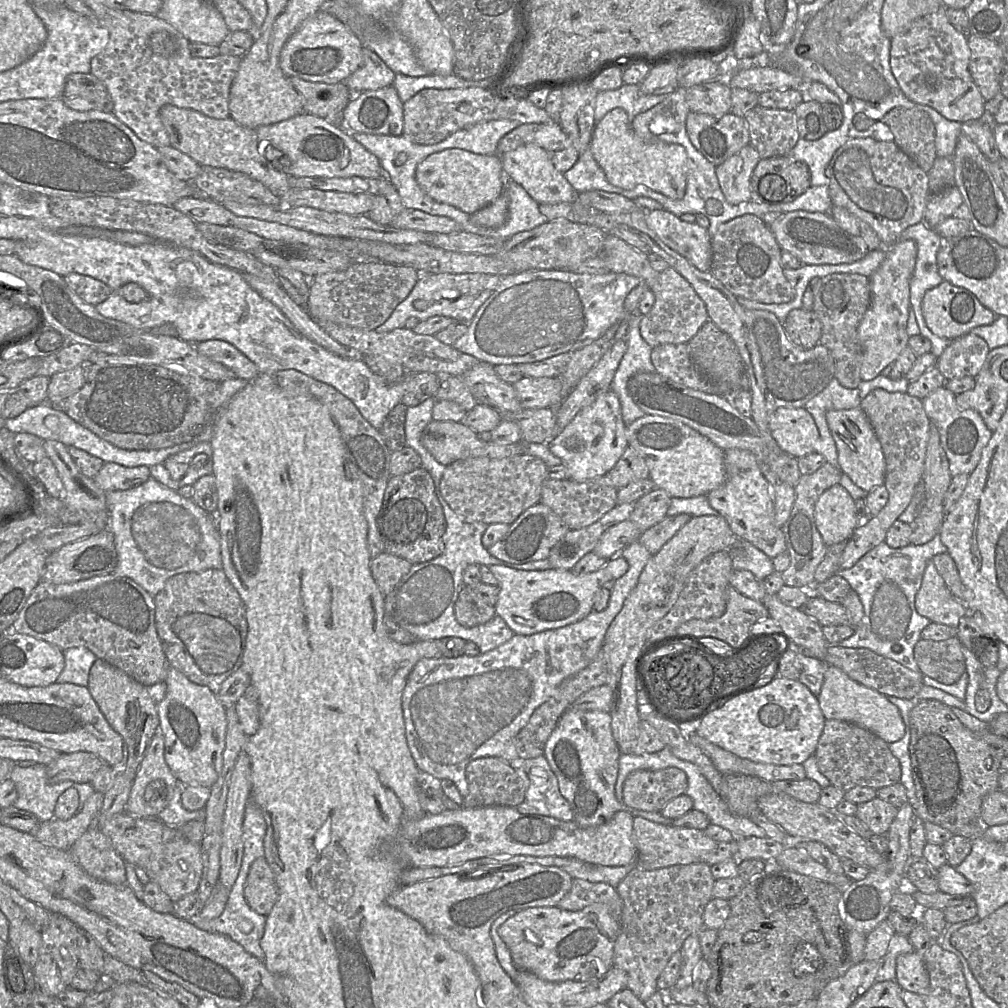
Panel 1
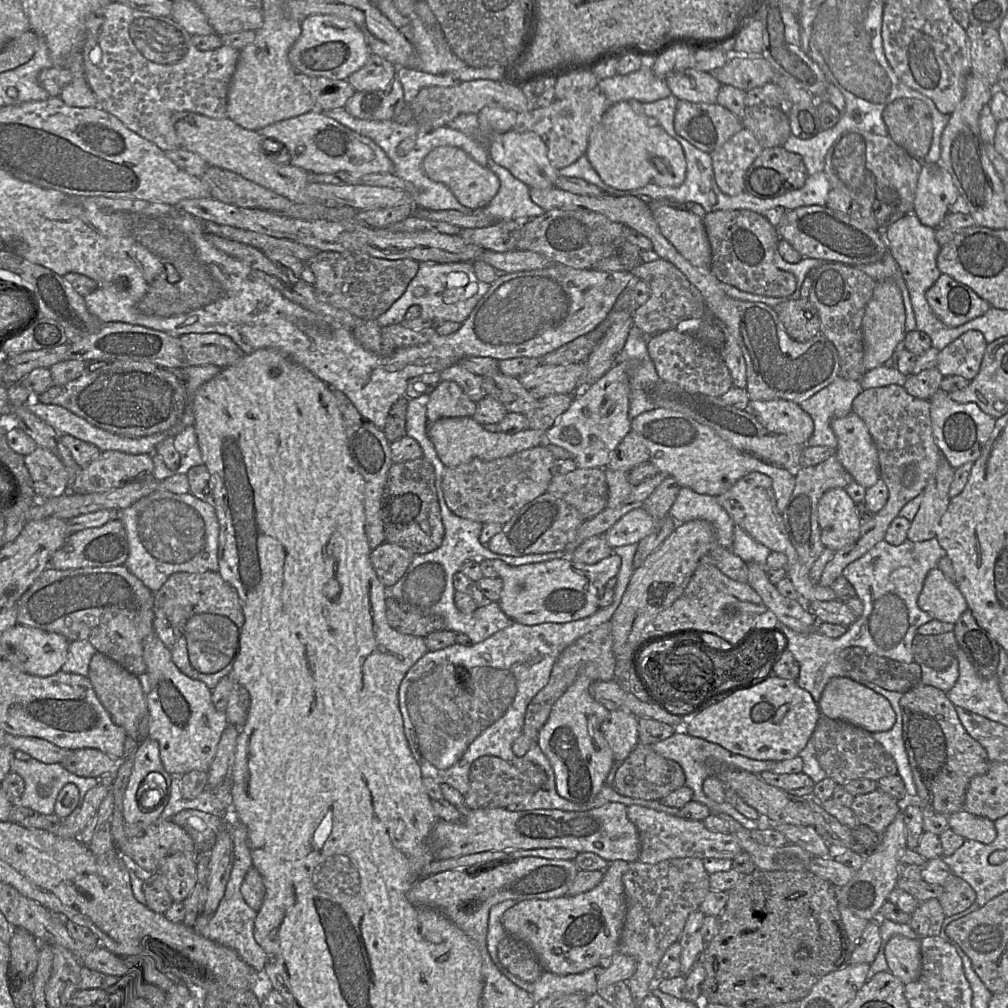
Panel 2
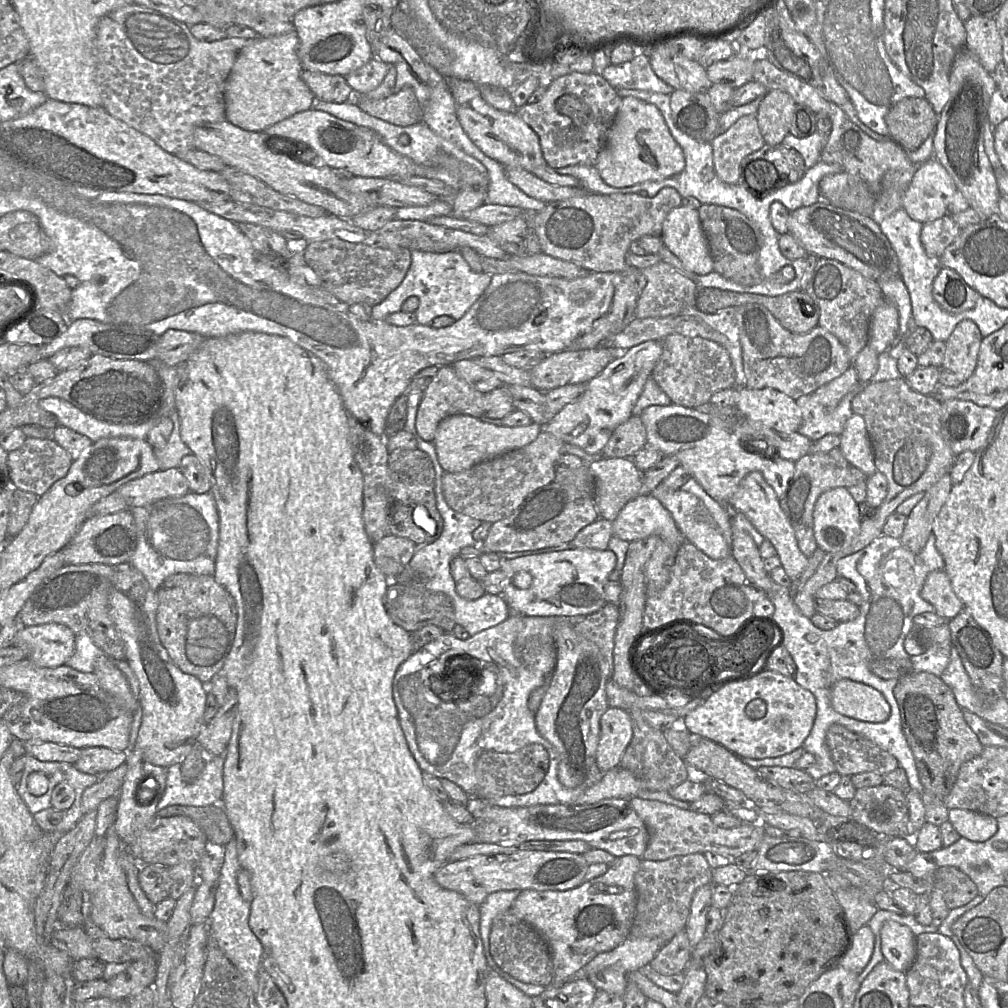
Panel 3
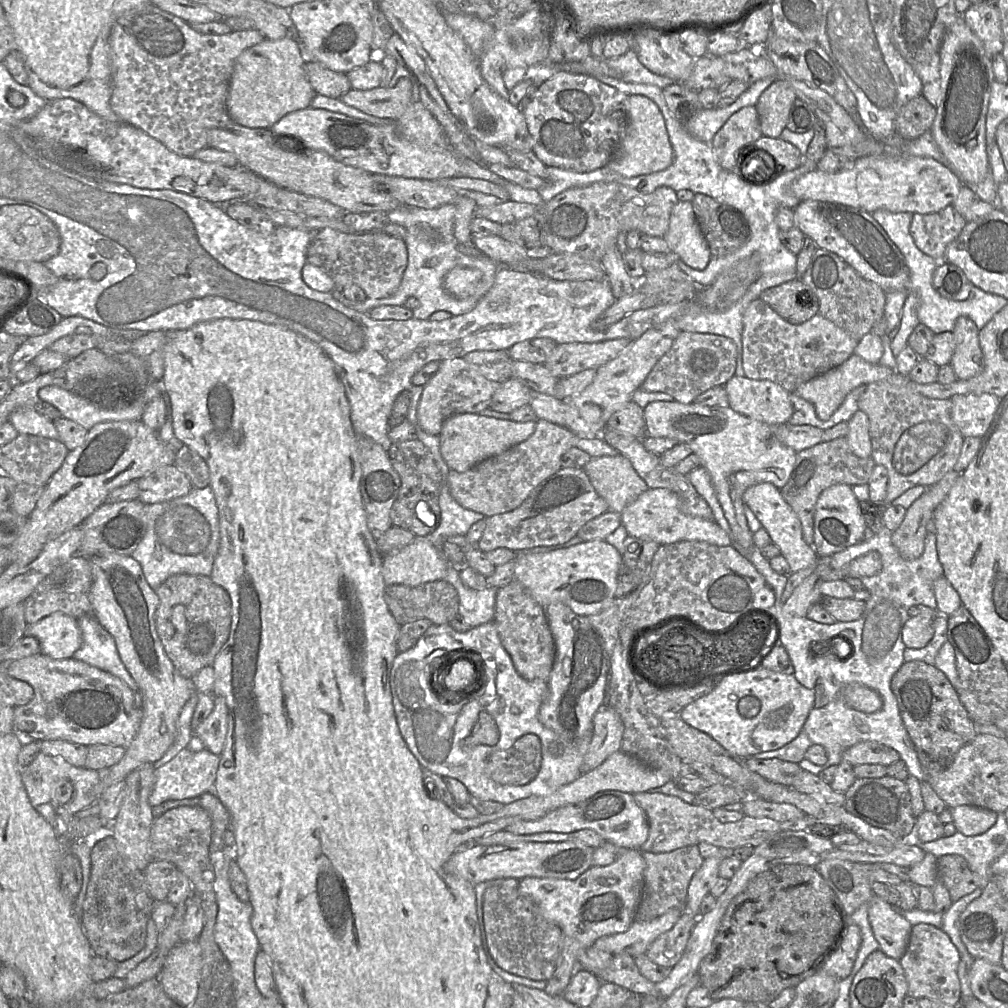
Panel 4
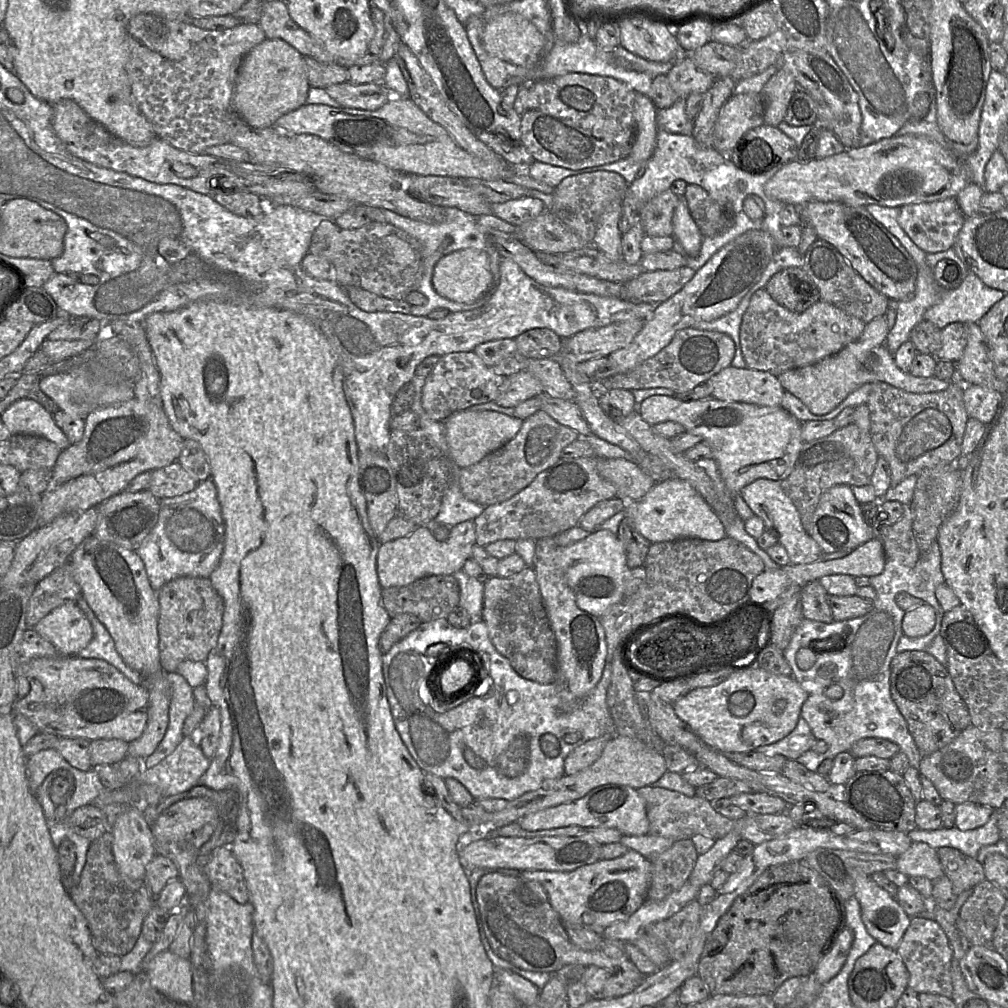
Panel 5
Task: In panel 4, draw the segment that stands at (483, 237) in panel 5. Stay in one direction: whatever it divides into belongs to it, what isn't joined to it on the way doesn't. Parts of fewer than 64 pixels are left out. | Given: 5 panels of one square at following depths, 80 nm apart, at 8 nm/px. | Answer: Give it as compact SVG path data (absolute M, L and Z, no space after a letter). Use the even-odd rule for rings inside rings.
M448 203L431 209L400 206L387 212L387 218L390 223L401 225L406 229L403 241L408 249L407 267L399 287L393 294L379 299L367 297L366 301L358 302L357 305L353 304L353 308L359 312L367 313L381 305L404 305L407 298L414 296L420 301L420 305L412 310L413 318L415 319L429 320L430 316L437 311L447 311L453 316L459 316L471 311L492 287L498 265L495 260L483 253L470 256L458 249L452 228L455 211L455 205ZM456 266L476 268L482 273L482 279L474 294L464 299L457 299L451 296L444 290L442 285L444 276Z

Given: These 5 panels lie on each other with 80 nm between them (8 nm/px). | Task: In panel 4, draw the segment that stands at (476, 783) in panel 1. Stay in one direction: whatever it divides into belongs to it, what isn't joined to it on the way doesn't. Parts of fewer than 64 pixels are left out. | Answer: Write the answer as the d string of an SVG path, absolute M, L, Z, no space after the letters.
M526 734L509 748L491 753L485 760L485 773L501 785L526 785L537 776L541 760L542 745L539 737Z

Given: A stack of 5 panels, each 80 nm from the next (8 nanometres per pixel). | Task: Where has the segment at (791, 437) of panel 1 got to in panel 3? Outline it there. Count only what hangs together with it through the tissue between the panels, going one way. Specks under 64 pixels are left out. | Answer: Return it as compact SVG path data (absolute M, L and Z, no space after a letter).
M738 387L736 408L751 420L781 433L799 430L802 413L796 401L773 388Z

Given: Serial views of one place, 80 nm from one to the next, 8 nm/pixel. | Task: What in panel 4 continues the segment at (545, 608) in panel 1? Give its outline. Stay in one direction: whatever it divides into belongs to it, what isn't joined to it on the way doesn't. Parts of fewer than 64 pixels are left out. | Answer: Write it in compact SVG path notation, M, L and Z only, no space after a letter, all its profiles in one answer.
M592 540L549 552L518 554L514 563L514 579L520 582L542 607L561 602L570 607L574 613L589 616L606 609L614 601L618 575L623 566L623 556L606 540Z

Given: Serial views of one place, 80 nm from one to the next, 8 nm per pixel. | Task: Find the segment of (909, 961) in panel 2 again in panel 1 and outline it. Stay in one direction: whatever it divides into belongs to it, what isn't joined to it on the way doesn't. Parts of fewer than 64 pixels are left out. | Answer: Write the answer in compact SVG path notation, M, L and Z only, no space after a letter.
M914 950L898 956L895 981L903 991L927 995L930 982L923 957Z

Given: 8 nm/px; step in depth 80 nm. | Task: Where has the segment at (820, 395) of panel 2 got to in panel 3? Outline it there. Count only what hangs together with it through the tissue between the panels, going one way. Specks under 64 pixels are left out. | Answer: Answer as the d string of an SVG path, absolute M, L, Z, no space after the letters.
M861 384L850 391L832 412L828 412L814 394L799 397L795 400L802 413L798 431L813 442L827 434L840 436L846 421L853 415L852 400L863 386Z

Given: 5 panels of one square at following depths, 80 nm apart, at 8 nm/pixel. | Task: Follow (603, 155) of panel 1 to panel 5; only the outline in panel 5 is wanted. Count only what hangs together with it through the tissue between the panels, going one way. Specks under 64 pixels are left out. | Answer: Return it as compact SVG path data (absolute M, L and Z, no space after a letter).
M636 93L634 99L635 137L629 156L637 163L646 163L656 148L657 111L648 96Z

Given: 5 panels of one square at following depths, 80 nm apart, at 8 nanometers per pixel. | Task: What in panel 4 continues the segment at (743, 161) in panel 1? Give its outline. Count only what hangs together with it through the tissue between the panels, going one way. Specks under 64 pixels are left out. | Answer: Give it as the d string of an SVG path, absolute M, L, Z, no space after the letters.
M747 106L731 115L710 145L719 165L727 171L734 171L738 151L762 135L756 106Z

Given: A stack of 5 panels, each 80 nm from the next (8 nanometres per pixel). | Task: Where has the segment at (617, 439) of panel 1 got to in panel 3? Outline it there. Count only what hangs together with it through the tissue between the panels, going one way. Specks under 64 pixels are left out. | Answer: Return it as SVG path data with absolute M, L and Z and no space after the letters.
M659 340L646 341L620 353L586 384L579 400L564 406L544 429L564 444L578 446L593 458L601 457L615 428L633 415L632 408L661 354Z

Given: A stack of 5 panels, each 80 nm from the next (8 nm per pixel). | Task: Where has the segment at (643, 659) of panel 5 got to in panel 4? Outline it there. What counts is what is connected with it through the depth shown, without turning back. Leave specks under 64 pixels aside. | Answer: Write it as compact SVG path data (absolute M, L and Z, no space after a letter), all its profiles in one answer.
M747 612L730 627L728 633L711 637L685 624L672 623L640 640L635 653L636 664L658 687L668 691L691 688L719 674L755 668L779 643L777 631L765 612Z

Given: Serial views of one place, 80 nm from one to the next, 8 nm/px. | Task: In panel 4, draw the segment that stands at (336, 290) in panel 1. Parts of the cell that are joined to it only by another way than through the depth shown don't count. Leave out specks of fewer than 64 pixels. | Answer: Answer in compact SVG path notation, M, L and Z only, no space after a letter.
M323 228L314 232L307 249L306 261L327 273L339 290L342 290L342 287L346 284L355 283L365 292L368 298L379 299L390 296L399 287L408 264L408 249L403 239L380 230L343 233L332 228Z

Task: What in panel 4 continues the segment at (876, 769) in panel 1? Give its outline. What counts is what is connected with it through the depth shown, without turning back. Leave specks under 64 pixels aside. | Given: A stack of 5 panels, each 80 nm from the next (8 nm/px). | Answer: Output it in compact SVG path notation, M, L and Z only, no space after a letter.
M862 741L848 749L842 755L842 760L853 767L861 764L881 764L889 766L900 759L899 753L877 741Z

